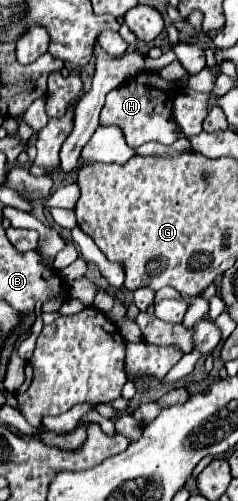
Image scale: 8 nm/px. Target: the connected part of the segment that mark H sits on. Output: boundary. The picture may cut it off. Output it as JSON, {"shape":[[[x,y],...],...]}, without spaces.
{"shape":[[[141,73],[135,79],[131,79],[129,83],[123,83],[121,87],[113,89],[107,99],[105,99],[105,107],[101,111],[101,125],[119,125],[125,133],[127,145],[131,149],[137,149],[139,145],[147,143],[147,141],[157,141],[163,145],[171,145],[179,139],[181,135],[181,127],[177,125],[177,121],[171,115],[165,115],[165,111],[157,111],[157,101],[151,93],[151,85],[147,85],[147,75],[151,75],[153,79],[157,79],[153,73]]]}

